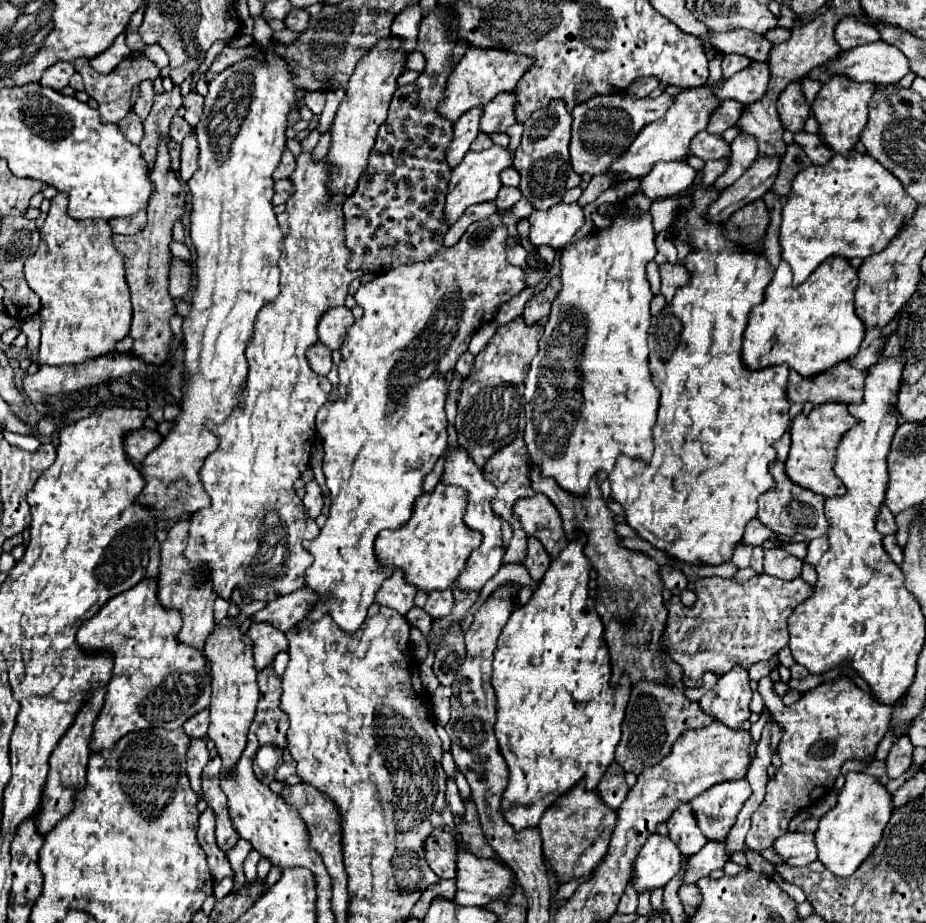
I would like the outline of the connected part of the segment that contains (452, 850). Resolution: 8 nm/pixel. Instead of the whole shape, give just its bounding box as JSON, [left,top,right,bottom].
[425,830,457,878]

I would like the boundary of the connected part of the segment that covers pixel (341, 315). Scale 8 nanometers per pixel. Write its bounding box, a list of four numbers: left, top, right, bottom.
[319,306,355,350]

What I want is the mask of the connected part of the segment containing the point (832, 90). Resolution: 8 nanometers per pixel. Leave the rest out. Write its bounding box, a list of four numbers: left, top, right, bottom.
[813,78,875,154]

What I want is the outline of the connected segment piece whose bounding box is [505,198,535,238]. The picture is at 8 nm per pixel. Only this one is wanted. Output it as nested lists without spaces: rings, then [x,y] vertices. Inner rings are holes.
[[[521,198],[513,208],[511,208],[511,214],[505,218],[505,224],[509,226],[509,236],[511,238],[517,238],[517,232],[515,232],[515,220],[517,218],[527,218],[535,208],[531,208],[531,204],[525,202],[525,198]]]

